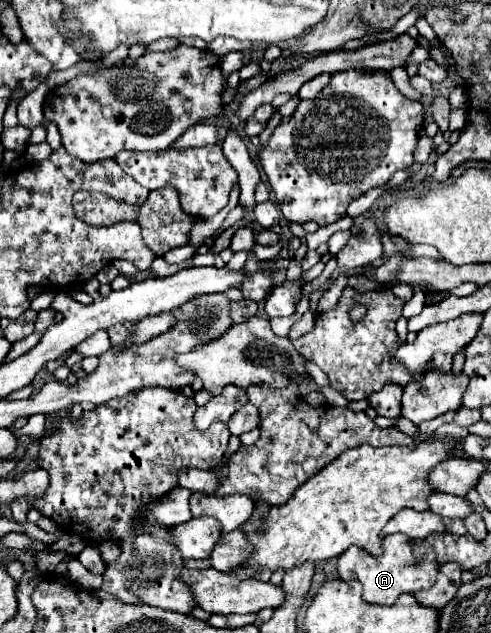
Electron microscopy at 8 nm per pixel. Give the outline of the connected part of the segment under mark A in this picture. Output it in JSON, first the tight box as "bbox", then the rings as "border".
{"bbox":[338,533,438,605],"border":[[[394,533],[394,535],[386,535],[382,549],[384,553],[380,557],[374,557],[366,551],[360,551],[356,547],[344,551],[338,559],[338,573],[344,581],[358,581],[364,587],[364,599],[368,603],[380,603],[380,605],[394,605],[396,599],[402,593],[416,593],[420,589],[430,589],[436,583],[436,575],[438,575],[438,561],[434,552],[427,553],[420,561],[418,567],[412,565],[412,545],[414,541],[408,535],[402,533]]]}

